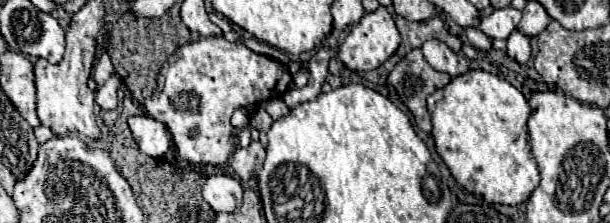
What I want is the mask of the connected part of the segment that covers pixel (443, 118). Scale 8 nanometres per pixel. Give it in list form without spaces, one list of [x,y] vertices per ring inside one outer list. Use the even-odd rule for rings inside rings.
[[[472,69],[432,93],[428,111],[432,115],[436,151],[466,191],[480,195],[488,203],[504,205],[520,205],[532,195],[540,175],[526,129],[530,105],[516,87],[488,71]]]

